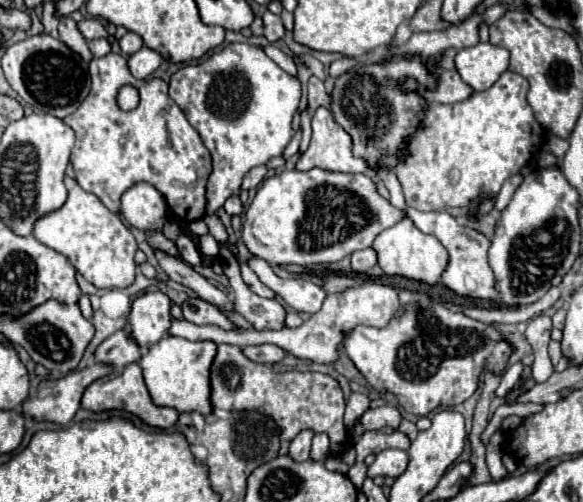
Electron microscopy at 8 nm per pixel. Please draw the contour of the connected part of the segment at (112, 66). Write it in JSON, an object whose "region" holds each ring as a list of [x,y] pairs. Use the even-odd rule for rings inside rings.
{"region":[[[106,54],[90,62],[92,90],[76,112],[64,118],[76,132],[70,162],[78,184],[96,194],[106,208],[118,212],[120,196],[136,182],[152,184],[168,202],[170,210],[184,222],[194,222],[206,214],[206,182],[212,172],[212,160],[198,132],[190,126],[184,112],[168,96],[168,84],[160,78],[138,80],[130,74],[126,58]],[[122,86],[134,86],[140,102],[134,110],[122,110],[116,104]]]}

